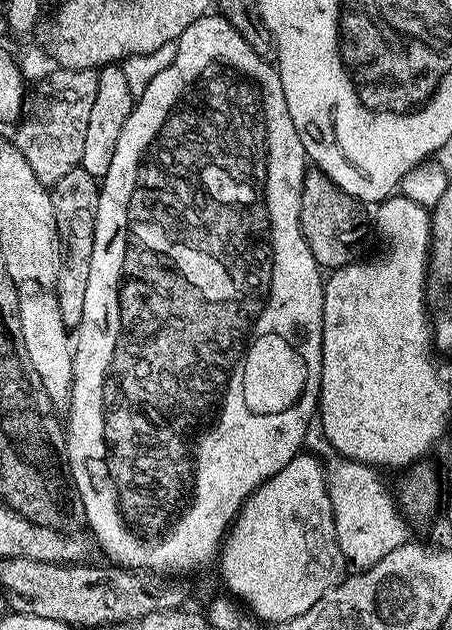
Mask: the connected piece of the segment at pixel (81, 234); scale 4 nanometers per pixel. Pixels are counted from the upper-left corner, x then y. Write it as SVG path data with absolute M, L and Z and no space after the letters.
M81 167L71 169L60 177L50 190L49 208L55 216L55 232L58 244L63 244L59 267L55 274L54 294L59 299L58 312L62 324L77 327L81 323L81 311L85 311L85 286L89 283L89 263L93 259L95 220L99 206L100 182Z

